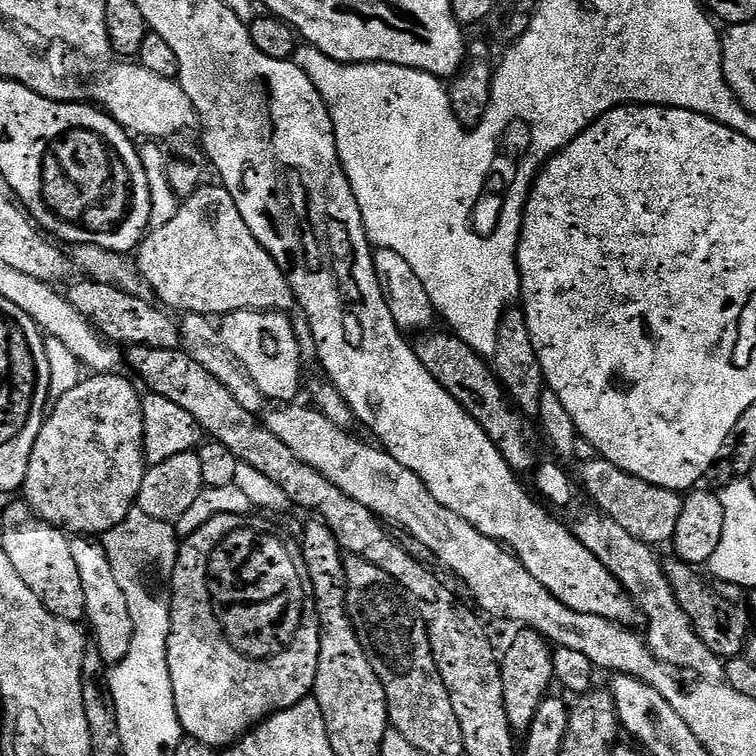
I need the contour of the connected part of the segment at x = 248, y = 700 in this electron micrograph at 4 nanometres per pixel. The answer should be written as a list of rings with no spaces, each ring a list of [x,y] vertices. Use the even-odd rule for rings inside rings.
[[[222,514],[221,516],[216,516],[210,522],[206,522],[196,533],[187,537],[187,539],[181,543],[180,557],[176,560],[176,568],[172,571],[172,579],[170,581],[170,587],[172,587],[172,596],[170,592],[172,629],[168,635],[168,665],[170,666],[170,682],[174,686],[174,706],[178,710],[178,722],[180,723],[185,737],[202,742],[206,746],[210,746],[217,750],[224,750],[235,744],[240,737],[248,735],[248,733],[251,732],[257,724],[267,720],[268,717],[274,715],[275,712],[281,712],[290,706],[294,706],[298,702],[309,699],[310,693],[316,687],[316,675],[318,674],[318,662],[320,661],[320,653],[317,651],[320,646],[320,619],[318,618],[317,613],[312,615],[312,620],[306,620],[306,624],[304,624],[304,630],[302,630],[302,632],[304,632],[304,636],[302,636],[304,646],[302,646],[302,648],[294,648],[294,654],[284,654],[284,656],[280,656],[278,660],[274,660],[274,666],[262,666],[262,664],[258,664],[258,666],[256,666],[256,664],[252,664],[252,662],[242,660],[242,658],[240,658],[240,656],[236,656],[236,654],[230,654],[230,648],[228,648],[226,644],[220,644],[220,642],[222,642],[222,640],[220,640],[220,636],[212,636],[212,632],[210,632],[210,630],[212,630],[212,628],[210,628],[212,624],[210,624],[206,618],[202,618],[202,614],[204,614],[204,612],[194,612],[194,610],[202,610],[202,608],[204,608],[204,604],[202,604],[202,602],[218,602],[218,600],[222,600],[222,598],[218,598],[216,594],[222,594],[222,592],[218,592],[218,590],[226,590],[226,588],[218,588],[218,586],[226,586],[226,584],[224,584],[224,582],[226,582],[226,576],[220,576],[220,574],[214,574],[214,572],[212,572],[212,560],[214,560],[214,554],[216,554],[220,548],[224,548],[224,544],[226,544],[228,540],[230,540],[230,544],[240,544],[248,534],[262,534],[265,531],[263,527],[257,526],[255,523],[250,521],[251,519],[249,519],[248,516]]]

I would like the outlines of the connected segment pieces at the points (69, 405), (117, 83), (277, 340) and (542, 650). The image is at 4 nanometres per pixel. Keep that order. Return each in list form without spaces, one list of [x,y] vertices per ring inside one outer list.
[[[92,374],[89,380],[88,377],[81,379],[74,390],[62,394],[62,398],[51,405],[34,442],[22,485],[23,499],[40,519],[65,534],[75,534],[80,538],[103,537],[104,533],[114,530],[118,522],[125,520],[139,501],[146,471],[142,396],[136,393],[137,385],[127,375],[120,375]]]
[[[120,62],[117,68],[104,72],[92,85],[88,92],[91,103],[121,124],[125,132],[133,137],[165,138],[176,133],[183,133],[198,117],[190,98],[186,98],[186,90],[176,80],[158,78],[158,74],[150,74],[146,66],[139,62]]]
[[[230,312],[219,325],[230,354],[269,400],[292,402],[300,392],[300,340],[296,328],[282,312]]]
[[[521,629],[520,634],[511,642],[501,657],[500,673],[502,674],[503,706],[506,709],[507,721],[513,733],[527,735],[534,720],[538,706],[549,693],[553,685],[555,672],[551,645],[540,633],[532,629]]]

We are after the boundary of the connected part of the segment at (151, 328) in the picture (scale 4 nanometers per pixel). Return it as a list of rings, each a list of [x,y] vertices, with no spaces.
[[[91,278],[80,279],[72,289],[67,289],[66,295],[74,310],[78,310],[78,314],[82,314],[103,339],[116,346],[146,346],[154,350],[181,347],[180,326],[171,311],[157,306],[151,299],[144,300],[143,295],[135,296],[112,284],[99,284]]]

